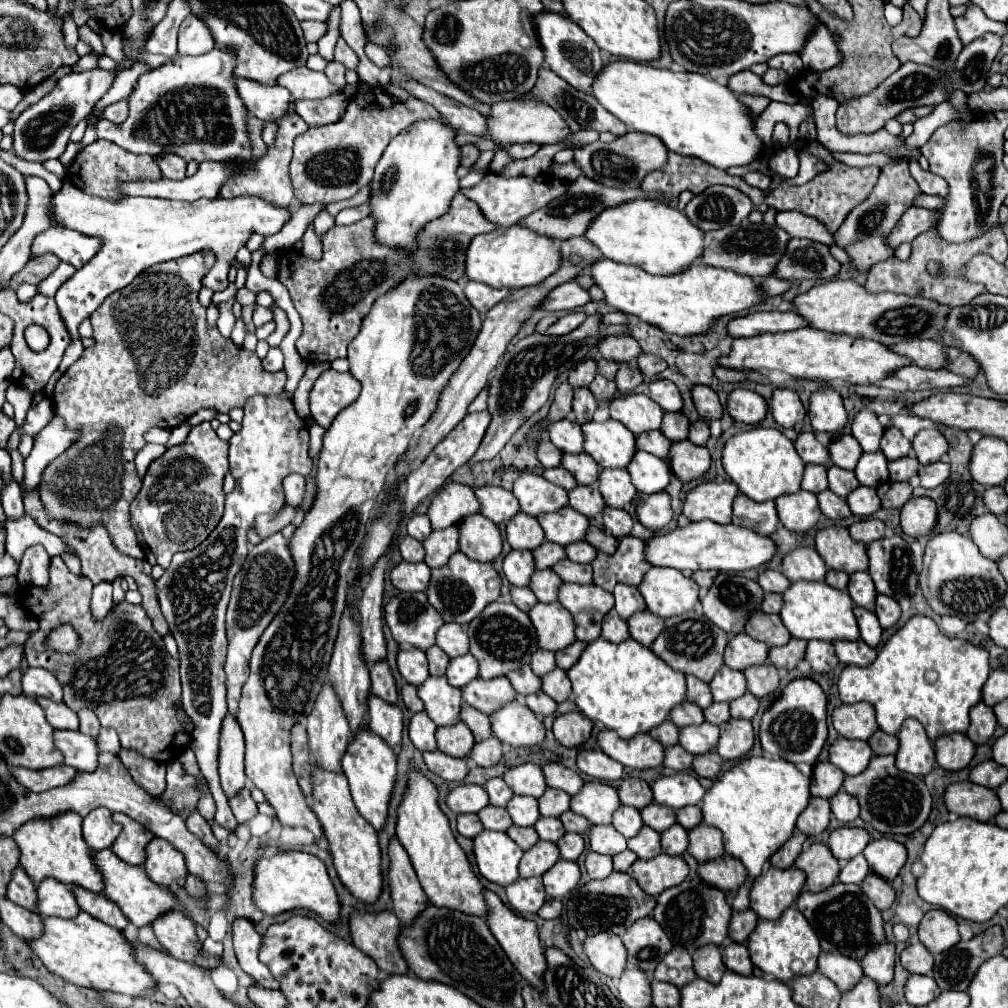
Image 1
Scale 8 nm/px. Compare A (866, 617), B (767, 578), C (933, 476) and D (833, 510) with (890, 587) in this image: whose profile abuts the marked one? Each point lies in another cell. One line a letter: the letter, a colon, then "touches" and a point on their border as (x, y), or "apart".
A: apart
B: apart
C: apart
D: apart

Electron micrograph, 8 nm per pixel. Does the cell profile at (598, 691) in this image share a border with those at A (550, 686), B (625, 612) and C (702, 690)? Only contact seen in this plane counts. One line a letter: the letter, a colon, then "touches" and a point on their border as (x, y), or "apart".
A: touches (571, 683)
B: apart
C: touches (686, 686)

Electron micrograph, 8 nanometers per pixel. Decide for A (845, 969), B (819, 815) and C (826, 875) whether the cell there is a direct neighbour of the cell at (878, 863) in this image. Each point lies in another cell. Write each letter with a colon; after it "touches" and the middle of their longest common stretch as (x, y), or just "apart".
A: apart
B: apart
C: apart

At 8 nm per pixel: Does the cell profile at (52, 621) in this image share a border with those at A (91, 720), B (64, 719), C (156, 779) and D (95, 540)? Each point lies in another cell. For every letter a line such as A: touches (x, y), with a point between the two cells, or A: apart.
A: touches (94, 713)
B: touches (70, 707)
C: touches (143, 755)
D: touches (151, 621)

